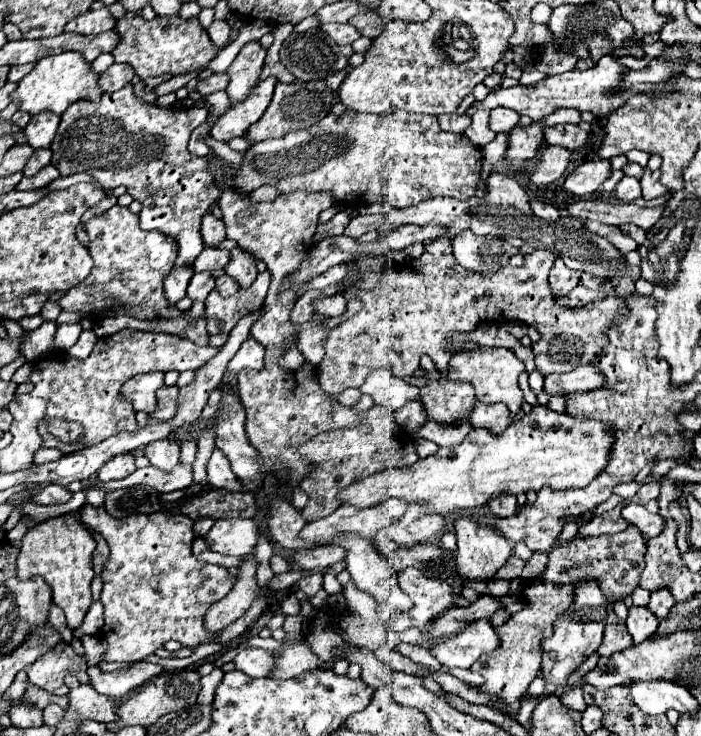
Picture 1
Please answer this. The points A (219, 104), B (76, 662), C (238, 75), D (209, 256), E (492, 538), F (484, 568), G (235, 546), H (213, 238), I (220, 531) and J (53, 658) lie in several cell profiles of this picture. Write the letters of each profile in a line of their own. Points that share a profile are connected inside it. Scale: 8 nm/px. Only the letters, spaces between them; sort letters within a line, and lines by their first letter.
A
B J
C
D
E F
G I
H

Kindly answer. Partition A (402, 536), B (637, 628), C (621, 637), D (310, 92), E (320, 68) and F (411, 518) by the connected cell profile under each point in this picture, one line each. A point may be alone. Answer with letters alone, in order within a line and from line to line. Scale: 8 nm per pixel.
A F
B
C
D
E

